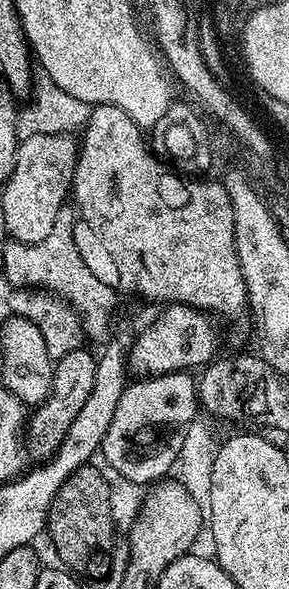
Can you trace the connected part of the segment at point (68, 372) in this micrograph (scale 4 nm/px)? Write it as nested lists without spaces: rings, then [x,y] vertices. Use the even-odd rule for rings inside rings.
[[[80,348],[61,356],[54,363],[53,384],[51,391],[45,401],[30,411],[25,422],[25,446],[39,457],[46,460],[55,453],[55,450],[65,440],[69,432],[69,424],[77,417],[77,412],[85,408],[85,400],[89,400],[89,392],[93,392],[93,376],[95,375],[95,364],[97,358],[90,354],[86,348]]]

